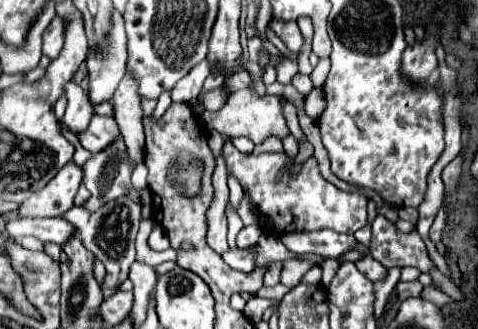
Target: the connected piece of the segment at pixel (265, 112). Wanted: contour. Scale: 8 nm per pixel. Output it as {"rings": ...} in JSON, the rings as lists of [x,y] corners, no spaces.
{"rings":[[[247,89],[237,91],[237,95],[229,95],[225,107],[217,113],[205,113],[201,115],[201,121],[207,129],[215,129],[221,135],[229,135],[229,137],[239,137],[245,135],[249,139],[253,139],[255,143],[261,143],[265,137],[269,135],[277,135],[277,137],[285,137],[289,133],[287,125],[285,125],[285,117],[281,111],[281,99],[277,95],[265,95],[259,97]]]}

